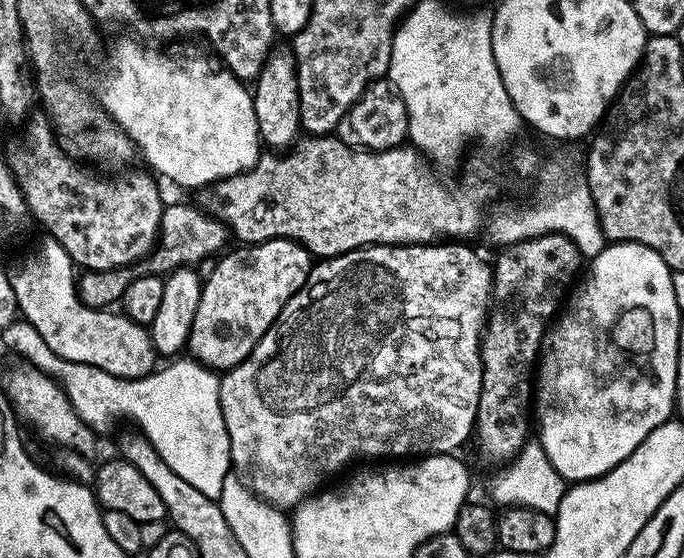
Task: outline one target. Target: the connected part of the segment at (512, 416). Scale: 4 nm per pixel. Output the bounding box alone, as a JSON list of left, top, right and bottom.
[474,232,582,466]

